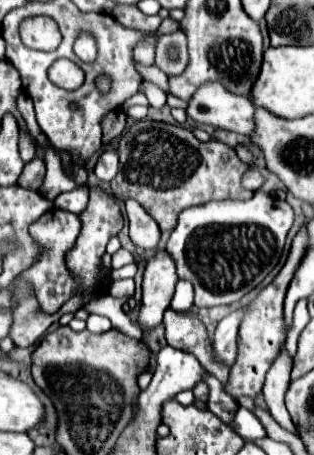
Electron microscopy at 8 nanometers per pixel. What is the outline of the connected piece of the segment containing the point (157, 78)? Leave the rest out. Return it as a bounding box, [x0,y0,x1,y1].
[137,65,171,95]

